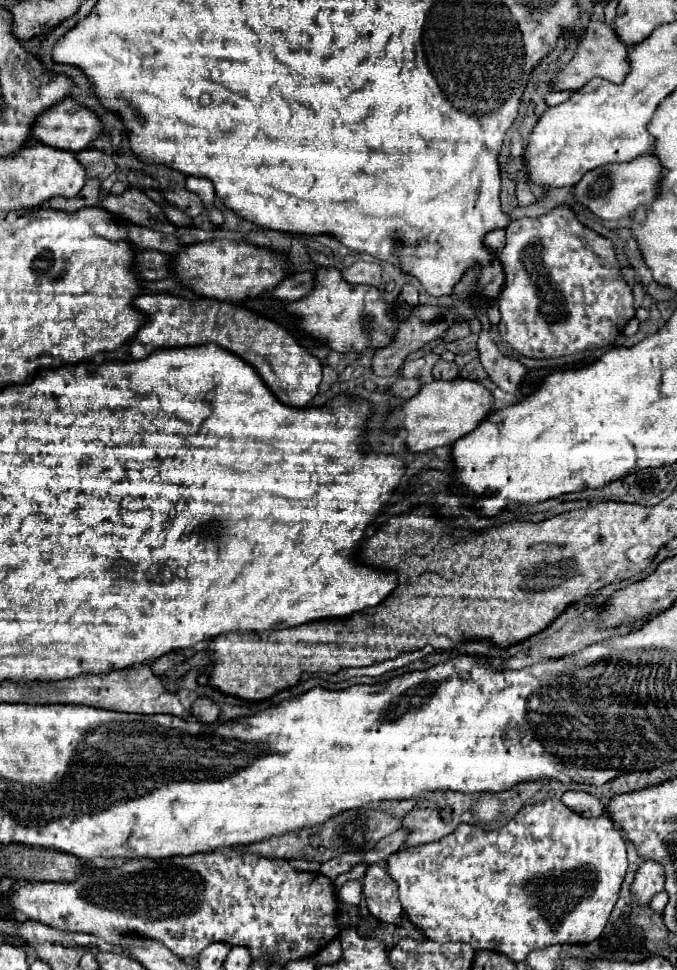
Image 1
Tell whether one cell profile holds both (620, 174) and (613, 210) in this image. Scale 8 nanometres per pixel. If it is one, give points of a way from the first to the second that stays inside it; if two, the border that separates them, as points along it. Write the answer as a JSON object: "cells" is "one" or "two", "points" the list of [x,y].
{"cells":"one","points":[[619,192]]}

